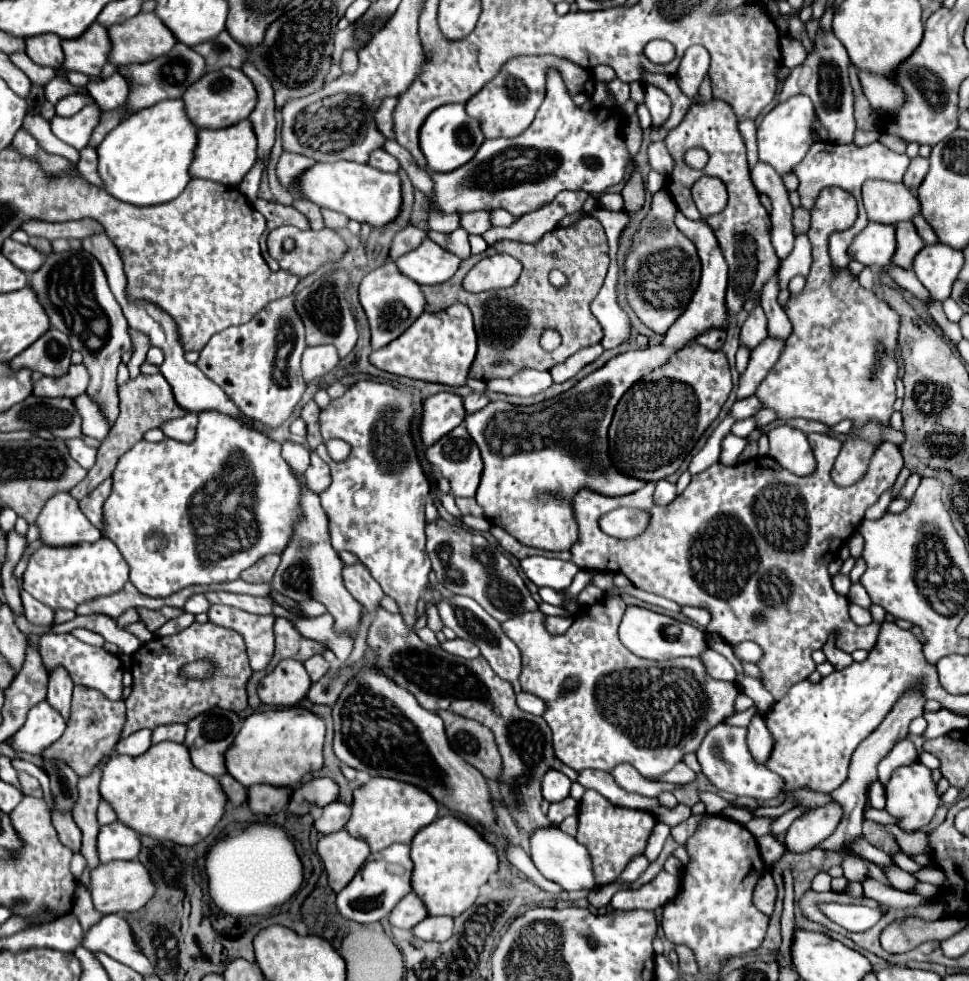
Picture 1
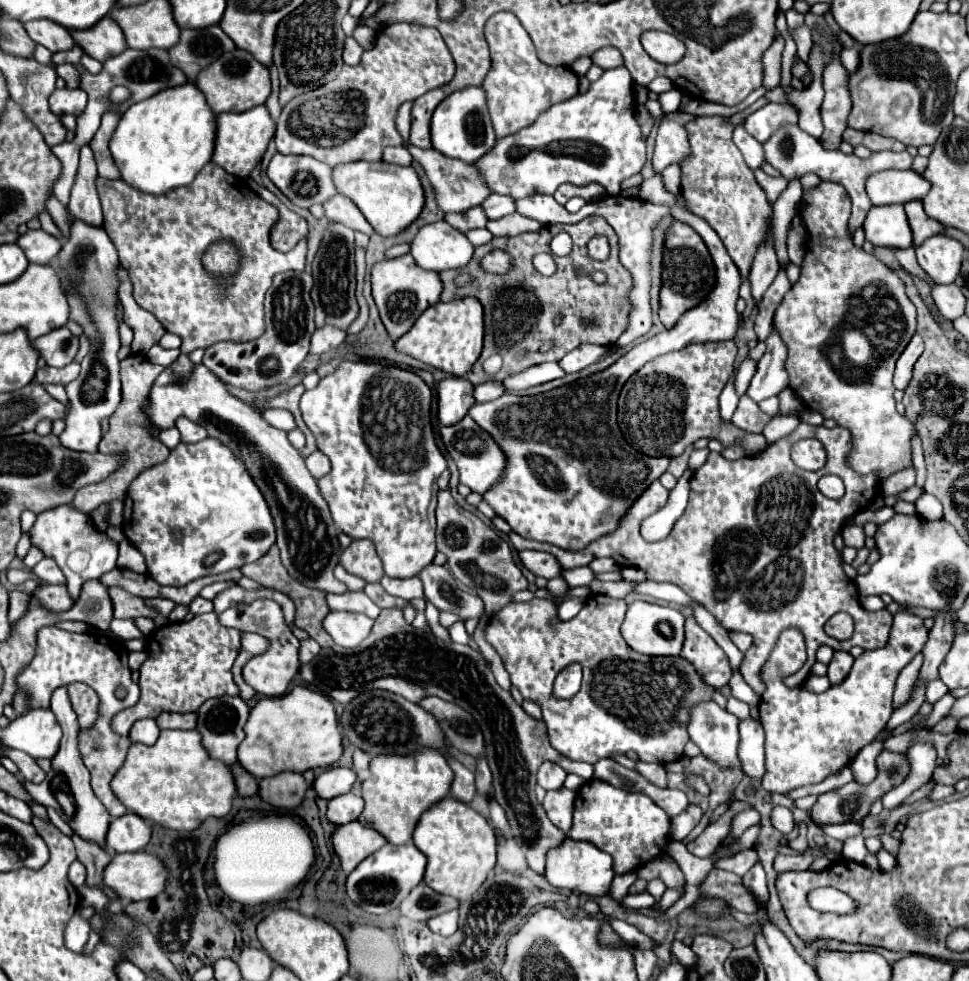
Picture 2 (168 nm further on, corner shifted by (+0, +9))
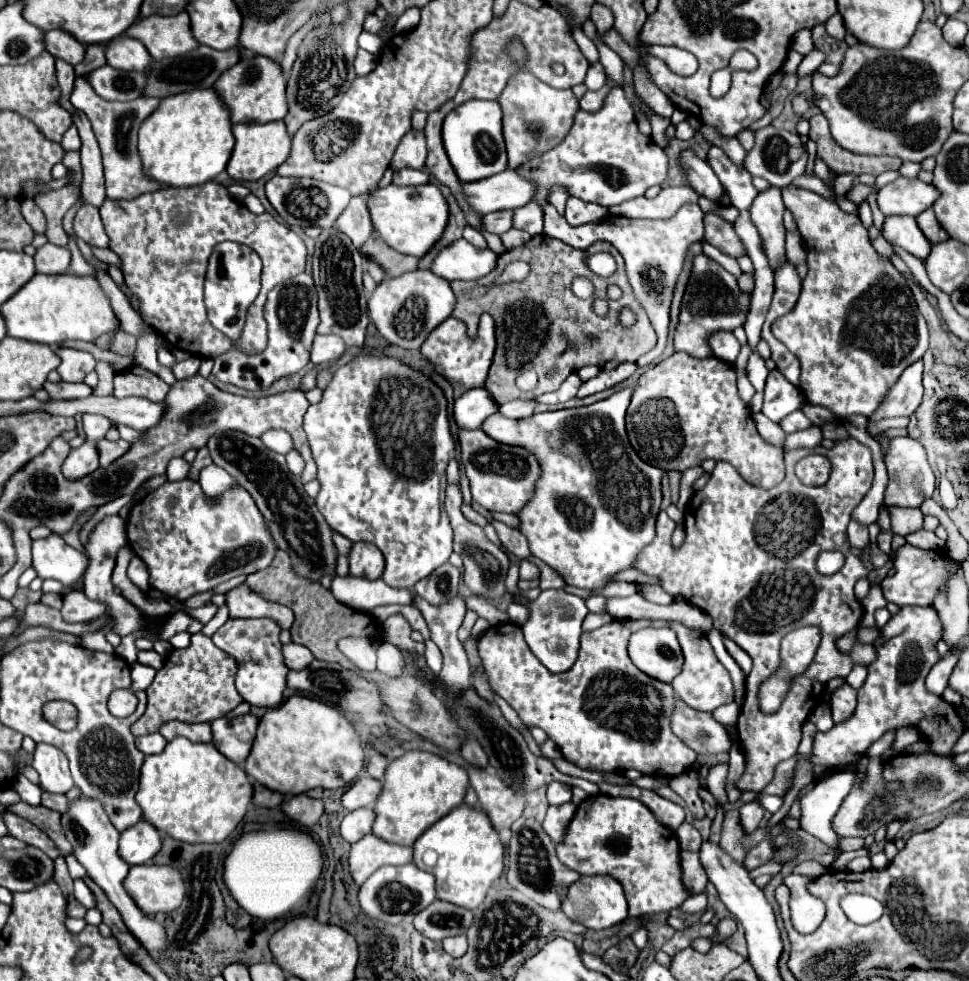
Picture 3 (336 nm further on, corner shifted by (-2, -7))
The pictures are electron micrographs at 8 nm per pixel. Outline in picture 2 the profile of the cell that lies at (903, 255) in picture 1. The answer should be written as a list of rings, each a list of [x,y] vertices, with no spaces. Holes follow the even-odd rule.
[[[920,200],[908,202],[908,204],[904,206],[904,210],[906,210],[908,224],[910,224],[910,230],[912,230],[912,236],[914,236],[914,246],[920,246],[926,238],[936,236],[936,234],[942,232],[944,226],[926,216]]]

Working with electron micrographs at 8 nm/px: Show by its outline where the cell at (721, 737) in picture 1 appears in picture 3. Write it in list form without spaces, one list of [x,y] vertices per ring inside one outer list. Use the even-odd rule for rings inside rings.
[[[676,700],[676,708],[670,716],[670,728],[686,746],[700,754],[728,752],[732,746],[726,728],[718,724],[712,714],[696,712],[682,700]]]

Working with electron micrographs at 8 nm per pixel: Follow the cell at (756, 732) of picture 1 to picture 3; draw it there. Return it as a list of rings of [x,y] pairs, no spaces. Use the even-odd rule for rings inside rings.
[[[756,800],[744,804],[740,808],[740,824],[742,824],[744,834],[752,834],[758,828],[762,816],[764,816],[764,808]]]

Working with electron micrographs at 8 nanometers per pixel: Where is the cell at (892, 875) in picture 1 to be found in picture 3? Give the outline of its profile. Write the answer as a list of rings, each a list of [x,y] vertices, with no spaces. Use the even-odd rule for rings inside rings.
[[[834,772],[800,798],[800,828],[834,850],[838,848],[838,836],[832,832],[832,818],[848,796],[854,782],[852,778],[854,772]]]

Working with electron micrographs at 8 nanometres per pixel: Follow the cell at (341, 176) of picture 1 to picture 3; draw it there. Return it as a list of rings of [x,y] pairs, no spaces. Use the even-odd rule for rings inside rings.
[[[390,184],[388,188],[374,190],[368,202],[374,230],[382,236],[382,240],[402,252],[422,258],[444,234],[448,224],[448,202],[442,196],[440,188],[436,184],[422,184],[422,186],[396,186]]]

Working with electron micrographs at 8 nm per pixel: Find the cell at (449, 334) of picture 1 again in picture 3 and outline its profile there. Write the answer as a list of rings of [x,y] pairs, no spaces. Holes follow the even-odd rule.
[[[488,314],[480,316],[480,328],[478,328],[478,338],[470,340],[466,336],[466,324],[458,318],[448,318],[444,320],[436,330],[430,332],[426,342],[422,344],[420,352],[434,364],[436,372],[444,374],[452,384],[460,382],[468,388],[474,386],[484,386],[484,380],[488,376],[488,368],[492,364],[492,356],[496,350],[496,334],[494,334],[494,320]]]

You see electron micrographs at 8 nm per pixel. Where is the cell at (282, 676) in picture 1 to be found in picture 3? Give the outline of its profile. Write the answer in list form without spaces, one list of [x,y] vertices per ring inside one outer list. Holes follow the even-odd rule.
[[[230,618],[212,636],[212,642],[220,650],[234,656],[238,666],[236,690],[252,706],[276,708],[282,702],[288,668],[284,664],[282,642],[278,640],[278,634],[280,626],[268,618]]]

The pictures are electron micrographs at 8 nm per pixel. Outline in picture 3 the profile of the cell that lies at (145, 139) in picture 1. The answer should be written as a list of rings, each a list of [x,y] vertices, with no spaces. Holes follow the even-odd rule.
[[[196,88],[160,100],[160,106],[140,126],[138,150],[144,172],[168,186],[198,186],[226,170],[234,148],[230,108],[214,88]]]

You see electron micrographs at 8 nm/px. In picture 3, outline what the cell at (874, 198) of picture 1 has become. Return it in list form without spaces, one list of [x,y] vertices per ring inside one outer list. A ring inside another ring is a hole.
[[[900,176],[892,184],[878,190],[878,206],[884,212],[884,216],[918,216],[920,212],[928,210],[938,196],[940,192],[932,184],[926,184],[920,178]],[[912,210],[916,212],[912,214]]]

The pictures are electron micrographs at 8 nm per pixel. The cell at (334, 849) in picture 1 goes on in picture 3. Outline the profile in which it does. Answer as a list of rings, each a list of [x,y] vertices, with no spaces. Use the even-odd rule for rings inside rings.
[[[368,834],[356,844],[352,844],[348,862],[350,862],[352,878],[360,886],[380,866],[386,866],[386,864],[402,866],[402,864],[410,864],[412,858],[414,858],[412,846],[396,846],[396,844],[384,842],[374,834]]]

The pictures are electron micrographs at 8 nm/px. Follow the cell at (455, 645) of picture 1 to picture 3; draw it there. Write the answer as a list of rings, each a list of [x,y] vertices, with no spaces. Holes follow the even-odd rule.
[[[336,576],[332,580],[332,594],[356,610],[370,612],[382,604],[412,604],[412,590],[398,590],[382,580],[370,582],[354,576]]]

